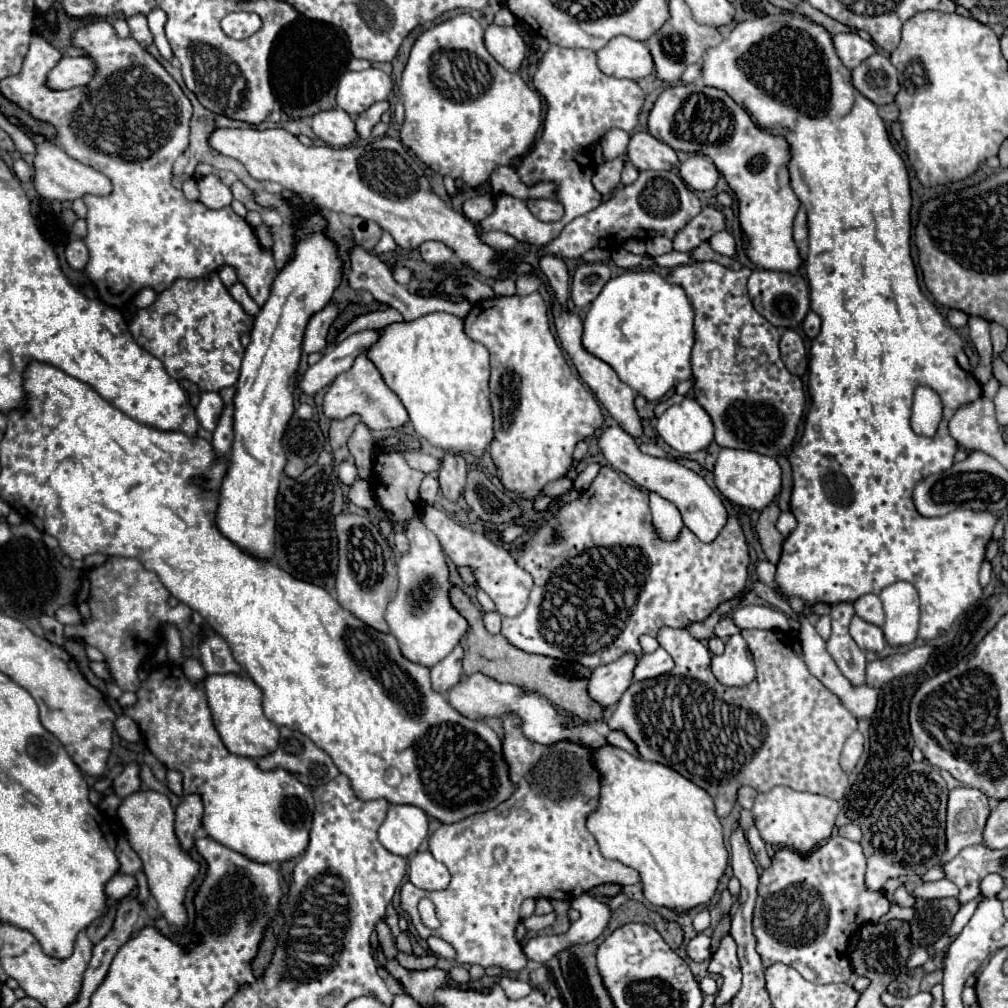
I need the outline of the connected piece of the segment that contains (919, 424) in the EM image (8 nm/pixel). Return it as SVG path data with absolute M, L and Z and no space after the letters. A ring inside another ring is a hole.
M917 388L913 400L911 426L923 436L933 436L943 418L943 402L931 388Z

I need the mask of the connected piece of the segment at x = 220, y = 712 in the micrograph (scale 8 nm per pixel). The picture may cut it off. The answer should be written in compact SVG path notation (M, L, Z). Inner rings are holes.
M215 674L207 676L203 686L215 728L229 752L257 760L261 756L271 754L277 748L279 728L265 718L261 706L261 688L251 678L243 678L239 674Z

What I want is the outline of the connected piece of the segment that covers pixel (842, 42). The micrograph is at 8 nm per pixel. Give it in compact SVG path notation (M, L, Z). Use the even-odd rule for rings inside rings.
M833 34L833 44L837 50L837 56L841 58L841 62L853 70L857 68L863 60L867 60L871 54L875 54L875 48L871 42L863 40L857 34Z

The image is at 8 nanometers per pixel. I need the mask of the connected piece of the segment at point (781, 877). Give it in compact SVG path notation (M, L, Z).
M831 836L823 846L813 850L807 856L801 856L795 850L781 848L773 856L773 866L763 870L759 880L759 896L753 916L753 934L757 938L757 954L765 968L775 962L783 962L793 966L805 980L813 984L831 984L831 982L847 982L851 976L851 962L847 956L849 938L867 922L875 922L889 912L889 900L883 892L867 892L863 888L863 872L865 872L863 850L859 842L845 840L841 836Z

